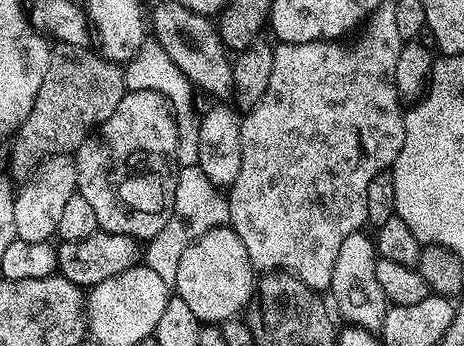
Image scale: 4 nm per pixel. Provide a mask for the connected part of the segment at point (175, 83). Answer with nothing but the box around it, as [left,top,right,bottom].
[124,39,198,167]

